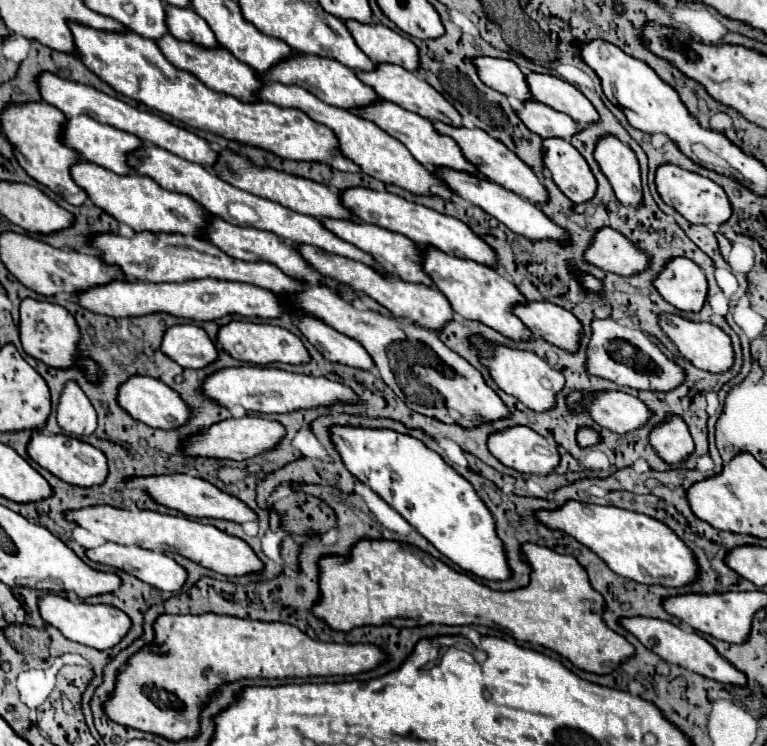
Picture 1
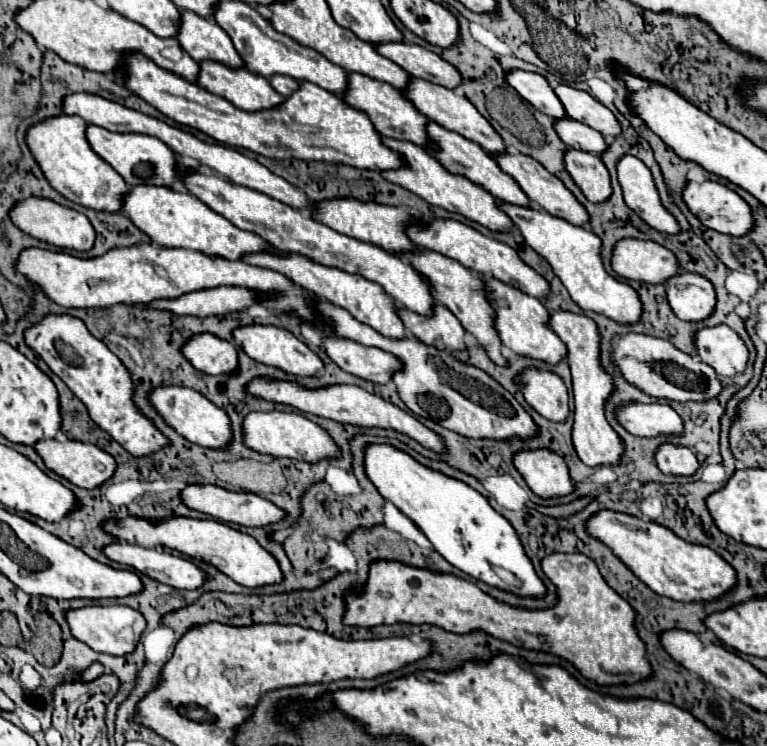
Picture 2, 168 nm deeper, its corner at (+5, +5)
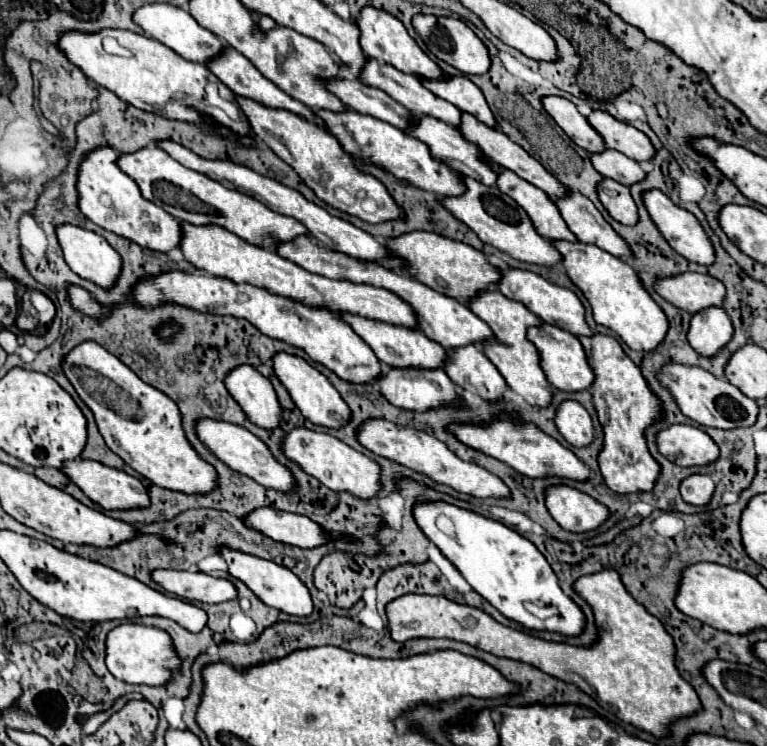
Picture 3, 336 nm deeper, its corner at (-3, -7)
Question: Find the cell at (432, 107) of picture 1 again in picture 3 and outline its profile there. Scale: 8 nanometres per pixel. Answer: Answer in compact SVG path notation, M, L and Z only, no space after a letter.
M463 113L463 127L459 127L459 131L463 133L465 139L471 139L471 143L475 143L477 147L483 147L483 151L487 151L487 157L489 157L491 161L495 161L497 165L501 165L501 167L517 173L521 179L533 183L535 187L539 187L539 189L545 191L547 195L551 195L551 197L565 197L565 195L569 193L569 189L567 189L561 181L557 181L535 157L531 157L521 145L513 143L505 133L487 127L485 123L479 123L479 121L477 121L473 115L469 115L469 113Z

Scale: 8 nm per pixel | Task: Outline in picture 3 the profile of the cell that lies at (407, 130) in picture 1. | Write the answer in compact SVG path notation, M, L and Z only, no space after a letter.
M497 163L495 167L503 171L497 183L499 191L503 191L505 195L511 195L511 199L515 199L527 211L527 215L535 223L535 229L541 237L549 241L571 241L571 243L577 241L577 237L569 231L555 201L549 195L543 195L543 191L539 191L535 185L527 183L525 179L519 179L513 171L507 171Z

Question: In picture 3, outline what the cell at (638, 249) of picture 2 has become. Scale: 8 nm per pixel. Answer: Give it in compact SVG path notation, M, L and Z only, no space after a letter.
M687 273L675 279L659 279L659 293L675 307L699 313L707 307L723 307L725 285L709 275Z

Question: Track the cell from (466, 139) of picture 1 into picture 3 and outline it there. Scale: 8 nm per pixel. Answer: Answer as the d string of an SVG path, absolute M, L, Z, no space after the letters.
M571 191L571 199L555 199L567 227L575 233L581 243L597 245L619 259L633 259L629 243L615 233L615 229L603 219L595 205L577 191Z

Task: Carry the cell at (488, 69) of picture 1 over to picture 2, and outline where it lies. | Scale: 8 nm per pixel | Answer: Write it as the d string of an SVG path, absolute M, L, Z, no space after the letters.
M513 69L505 73L505 81L535 109L543 111L549 117L565 117L563 105L559 103L557 95L553 93L551 85L545 81L545 77L537 73L529 73L523 69Z

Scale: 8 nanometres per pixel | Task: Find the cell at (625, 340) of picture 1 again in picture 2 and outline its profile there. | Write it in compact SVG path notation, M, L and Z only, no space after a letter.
M625 333L615 339L619 343L613 347L613 363L623 373L623 377L643 393L667 401L707 401L719 395L721 381L717 373L701 359L681 353L667 339L643 333Z

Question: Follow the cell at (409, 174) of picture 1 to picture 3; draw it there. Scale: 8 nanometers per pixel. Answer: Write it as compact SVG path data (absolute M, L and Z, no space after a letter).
M467 177L465 183L467 183L467 193L461 195L459 199L443 197L443 205L459 221L463 221L467 227L471 227L483 243L489 243L489 245L497 247L499 251L509 253L513 259L525 261L525 263L551 267L551 265L559 265L563 261L561 253L535 231L529 215L509 195L501 193L497 187L487 187L471 177Z

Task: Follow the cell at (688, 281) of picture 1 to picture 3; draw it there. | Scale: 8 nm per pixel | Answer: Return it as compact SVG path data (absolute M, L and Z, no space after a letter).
M709 307L707 311L693 315L687 337L699 355L715 357L731 341L733 325L723 309Z

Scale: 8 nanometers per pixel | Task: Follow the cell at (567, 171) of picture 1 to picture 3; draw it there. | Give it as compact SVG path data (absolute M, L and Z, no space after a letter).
M603 179L603 183L599 183L599 199L615 221L623 225L635 225L639 221L637 205L629 189L621 183L615 183L613 179Z

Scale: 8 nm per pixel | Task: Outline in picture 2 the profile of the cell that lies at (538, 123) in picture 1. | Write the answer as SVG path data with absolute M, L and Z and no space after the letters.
M561 117L553 121L553 129L559 135L559 139L567 145L567 147L575 147L581 151L589 151L593 155L599 155L605 151L607 143L605 139L599 135L599 131L587 127L585 123L579 123L571 117Z

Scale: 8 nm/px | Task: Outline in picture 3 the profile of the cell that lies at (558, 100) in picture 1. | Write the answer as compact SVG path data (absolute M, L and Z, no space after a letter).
M591 111L587 117L589 123L599 131L605 141L607 149L615 149L635 161L651 161L655 157L655 147L651 145L649 137L635 129L625 121L617 121L605 111Z

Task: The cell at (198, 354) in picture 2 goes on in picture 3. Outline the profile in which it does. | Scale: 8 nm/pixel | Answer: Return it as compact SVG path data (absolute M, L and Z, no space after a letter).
M247 365L237 367L235 371L231 371L231 375L227 375L225 385L251 423L267 431L281 425L283 411L277 393L271 381L259 371Z

